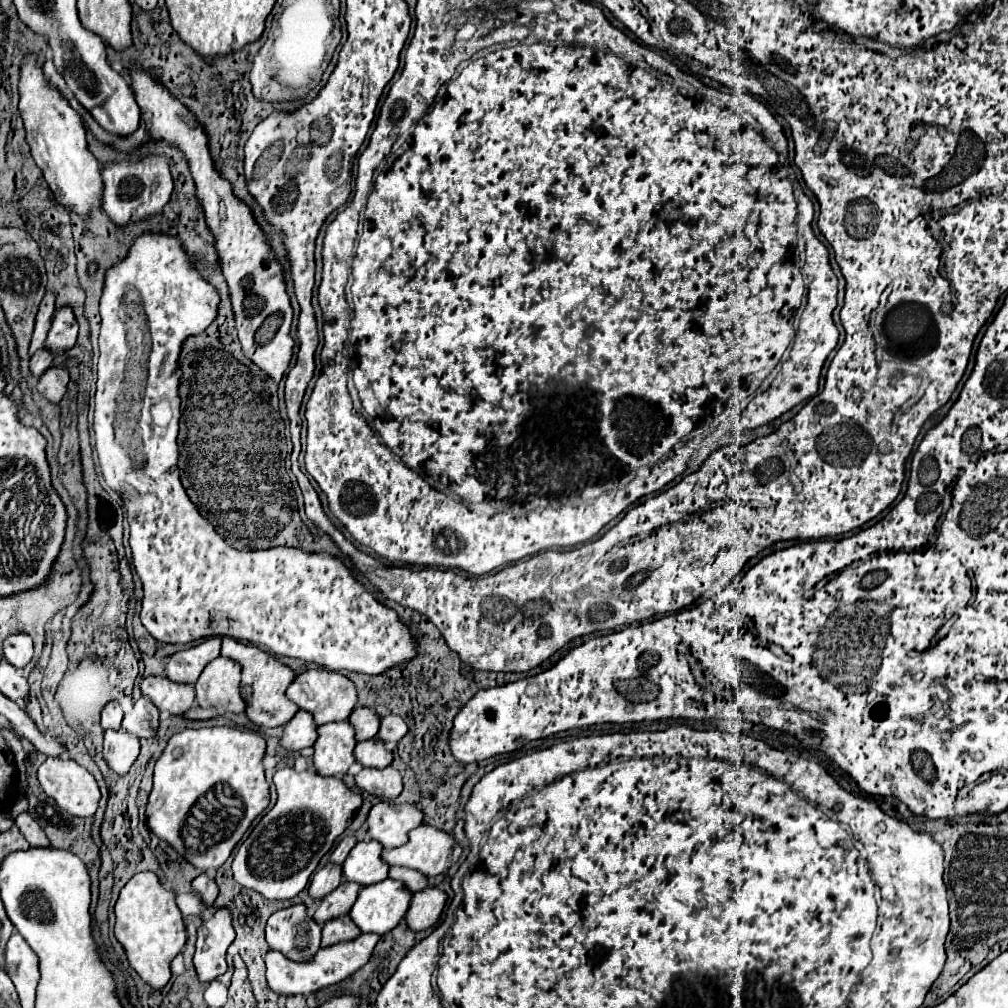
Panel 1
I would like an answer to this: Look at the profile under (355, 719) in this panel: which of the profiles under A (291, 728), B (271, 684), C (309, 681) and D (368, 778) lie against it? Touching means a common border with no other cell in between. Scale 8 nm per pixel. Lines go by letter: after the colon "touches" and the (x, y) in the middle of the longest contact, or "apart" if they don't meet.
A: apart
B: apart
C: touches (351, 712)
D: apart

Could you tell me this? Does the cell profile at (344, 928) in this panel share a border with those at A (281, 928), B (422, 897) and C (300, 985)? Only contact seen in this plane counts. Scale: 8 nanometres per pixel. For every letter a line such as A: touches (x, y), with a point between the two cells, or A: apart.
A: touches (321, 937)
B: apart
C: touches (342, 942)

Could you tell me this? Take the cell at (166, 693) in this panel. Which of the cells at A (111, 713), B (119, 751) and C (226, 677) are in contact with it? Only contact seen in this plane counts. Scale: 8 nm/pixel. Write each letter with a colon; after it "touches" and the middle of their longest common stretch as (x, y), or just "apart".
A: apart
B: apart
C: touches (194, 695)

